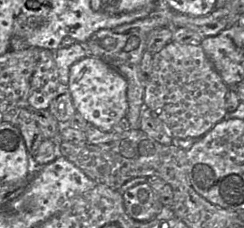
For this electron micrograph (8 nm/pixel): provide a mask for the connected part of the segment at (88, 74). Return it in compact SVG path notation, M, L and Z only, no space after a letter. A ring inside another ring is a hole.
M87 55L70 67L68 86L76 112L92 126L110 132L118 130L128 112L127 80L102 59Z

